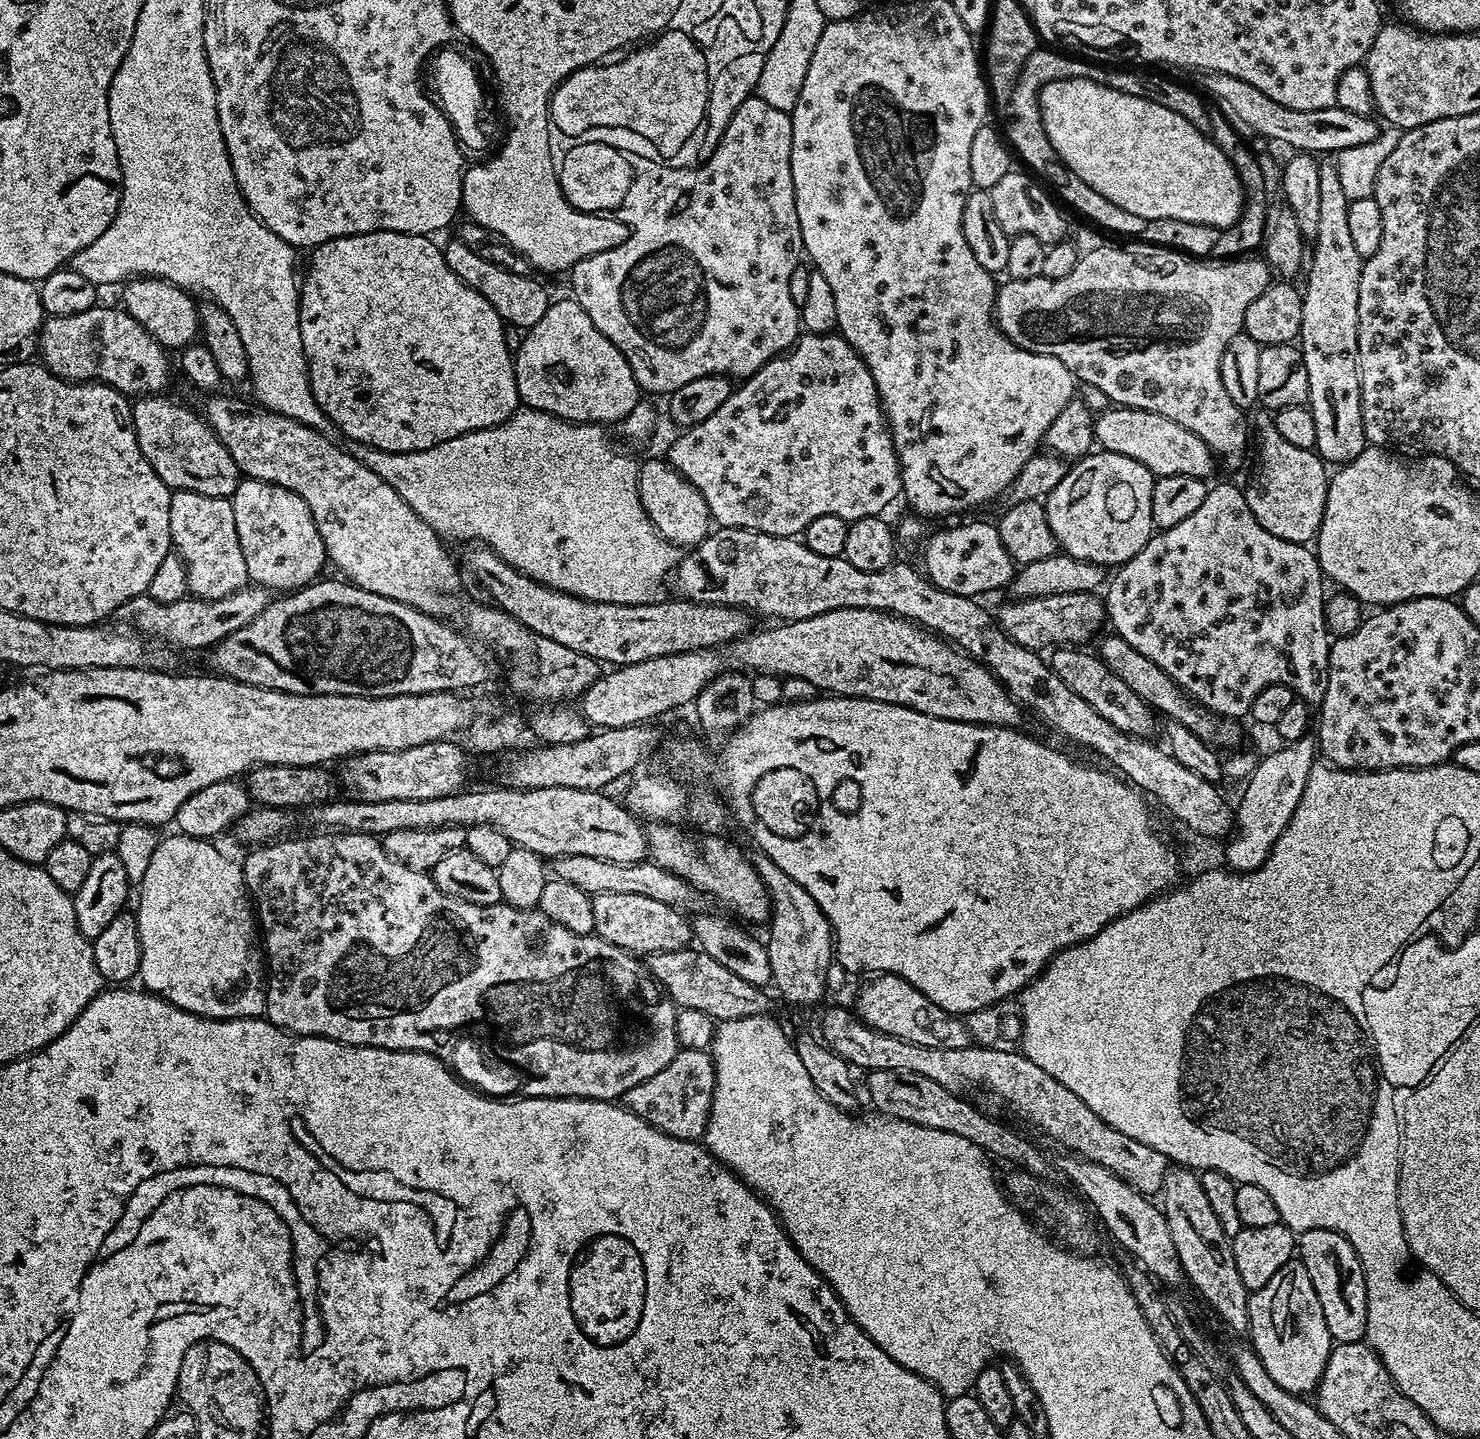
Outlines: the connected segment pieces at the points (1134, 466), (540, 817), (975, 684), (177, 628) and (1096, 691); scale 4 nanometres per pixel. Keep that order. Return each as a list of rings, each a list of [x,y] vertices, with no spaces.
[[[1103,450],[1079,457],[1043,501],[1059,551],[1086,562],[1119,566],[1134,558],[1154,535],[1150,494],[1154,477],[1142,462]]]
[[[550,786],[549,788],[484,788],[481,792],[455,792],[452,796],[442,798],[426,798],[425,800],[387,800],[386,802],[366,802],[351,798],[337,798],[317,807],[316,820],[328,830],[337,832],[357,832],[382,838],[390,834],[390,830],[434,830],[442,826],[458,826],[473,828],[474,826],[494,826],[494,830],[502,830],[506,838],[510,838],[513,846],[525,848],[542,858],[555,858],[566,854],[587,854],[590,858],[602,858],[606,862],[622,862],[638,864],[648,856],[648,837],[645,829],[640,828],[637,819],[618,799],[611,800],[603,791],[570,790],[566,786]]]
[[[843,608],[775,626],[777,628],[768,628],[765,632],[753,630],[747,636],[733,640],[722,652],[726,665],[748,674],[765,672],[781,678],[804,678],[824,694],[860,696],[864,700],[897,704],[943,720],[1000,727],[1021,725],[1023,709],[987,667],[911,620],[869,608]]]
[[[259,586],[239,588],[234,594],[226,594],[226,598],[217,600],[185,598],[169,604],[154,602],[154,598],[145,594],[136,596],[122,605],[118,616],[132,627],[129,629],[135,630],[141,637],[149,641],[161,640],[162,643],[169,644],[169,646],[164,645],[169,649],[204,648],[203,650],[208,650],[222,638],[234,634],[234,630],[242,630],[242,626],[254,622],[254,618],[262,614],[269,603],[269,590]]]
[[[1060,646],[1051,653],[1053,656],[1050,656],[1050,663],[1060,680],[1064,681],[1066,686],[1070,686],[1070,690],[1074,690],[1090,706],[1093,706],[1094,710],[1098,711],[1098,714],[1106,719],[1106,722],[1113,723],[1116,729],[1122,730],[1128,736],[1142,737],[1144,739],[1151,737],[1153,735],[1152,732],[1156,728],[1155,718],[1157,719],[1157,717],[1155,711],[1142,698],[1139,698],[1138,694],[1134,693],[1134,690],[1126,685],[1126,682],[1122,681],[1122,678],[1118,678],[1116,674],[1109,670],[1100,657],[1095,653],[1090,654],[1084,651],[1088,650],[1076,646]]]

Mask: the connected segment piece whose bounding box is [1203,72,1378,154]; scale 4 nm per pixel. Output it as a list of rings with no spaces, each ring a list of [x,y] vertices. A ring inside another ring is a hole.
[[[1221,72],[1207,73],[1203,80],[1211,107],[1217,108],[1234,131],[1244,138],[1261,136],[1264,140],[1277,140],[1280,144],[1289,144],[1290,147],[1296,148],[1292,150],[1300,154],[1337,154],[1370,142],[1378,133],[1378,126],[1372,116],[1352,114],[1350,110],[1337,107],[1322,110],[1290,110],[1274,102],[1274,98],[1266,98],[1266,94],[1258,90],[1258,86],[1250,86],[1250,82],[1242,82],[1242,78],[1234,78]]]

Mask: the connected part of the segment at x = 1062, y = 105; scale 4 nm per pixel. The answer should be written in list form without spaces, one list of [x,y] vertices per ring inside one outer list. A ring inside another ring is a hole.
[[[1086,78],[1051,80],[1040,89],[1039,98],[1044,133],[1050,138],[1050,146],[1056,151],[1057,158],[1078,174],[1086,186],[1114,202],[1114,206],[1126,210],[1126,214],[1134,214],[1146,222],[1170,218],[1219,230],[1228,229],[1242,216],[1244,186],[1235,166],[1212,137],[1196,130],[1181,114],[1146,97],[1123,93]]]

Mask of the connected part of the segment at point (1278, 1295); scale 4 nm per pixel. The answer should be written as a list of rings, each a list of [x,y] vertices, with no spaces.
[[[1299,1258],[1288,1260],[1266,1286],[1249,1295],[1248,1302],[1250,1345],[1262,1358],[1270,1378],[1287,1392],[1315,1393],[1334,1341],[1330,1330],[1326,1330],[1326,1314],[1322,1314],[1322,1302],[1314,1294],[1314,1282],[1310,1282],[1306,1266]]]

